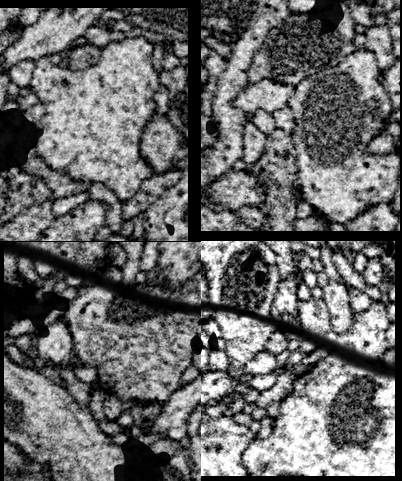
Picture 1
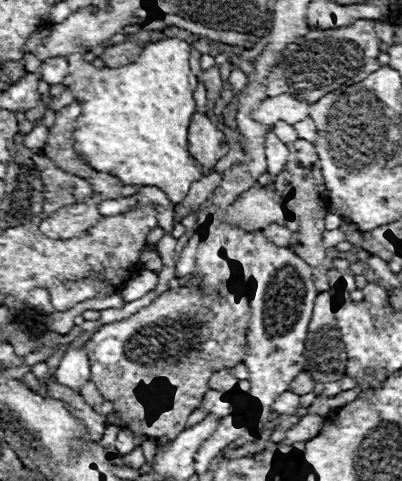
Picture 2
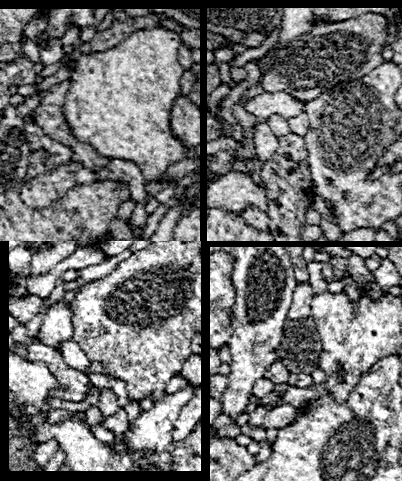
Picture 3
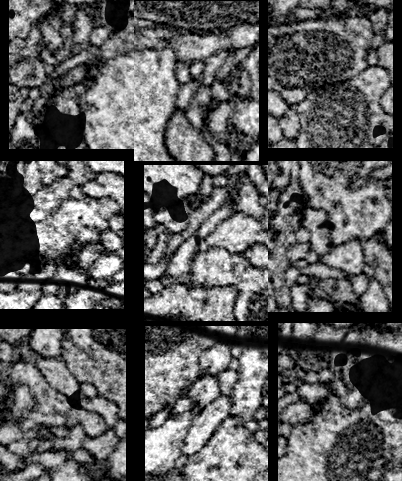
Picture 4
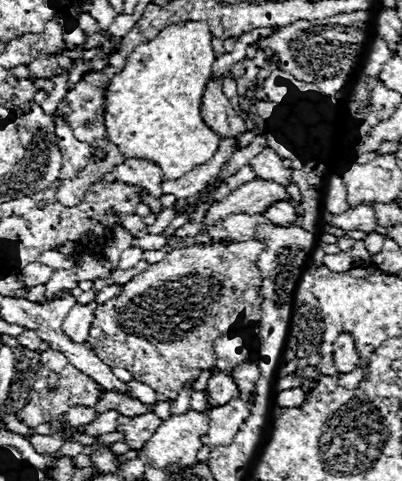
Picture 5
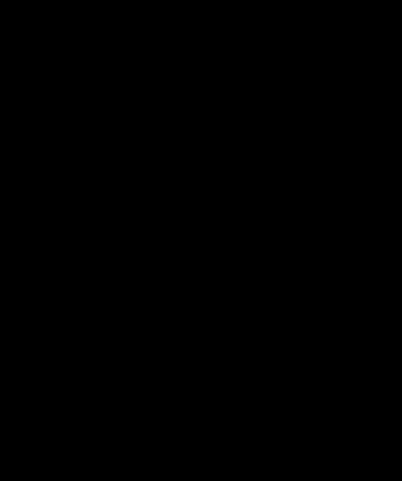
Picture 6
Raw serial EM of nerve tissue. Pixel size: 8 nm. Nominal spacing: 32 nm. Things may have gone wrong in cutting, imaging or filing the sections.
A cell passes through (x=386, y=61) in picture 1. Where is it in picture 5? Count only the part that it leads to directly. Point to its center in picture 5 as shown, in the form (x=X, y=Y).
(x=387, y=23)

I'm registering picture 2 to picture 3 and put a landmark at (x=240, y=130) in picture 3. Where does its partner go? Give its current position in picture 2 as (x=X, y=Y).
(x=248, y=142)

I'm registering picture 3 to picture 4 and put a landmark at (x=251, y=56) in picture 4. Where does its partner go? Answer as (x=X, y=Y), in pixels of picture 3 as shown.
(x=261, y=56)

